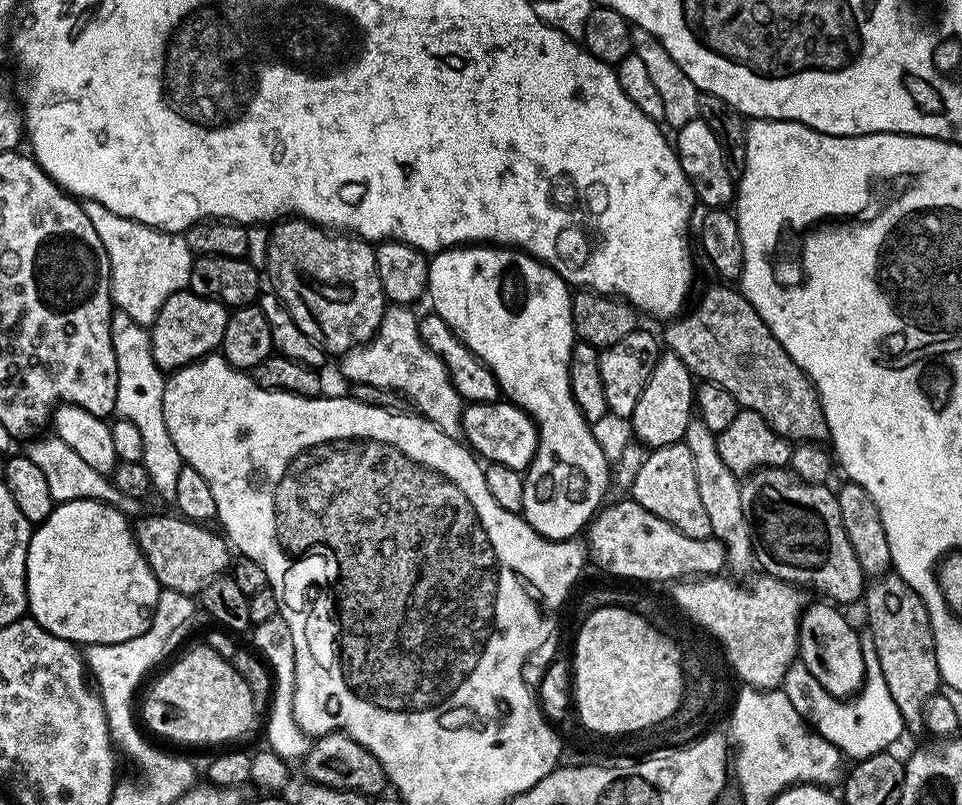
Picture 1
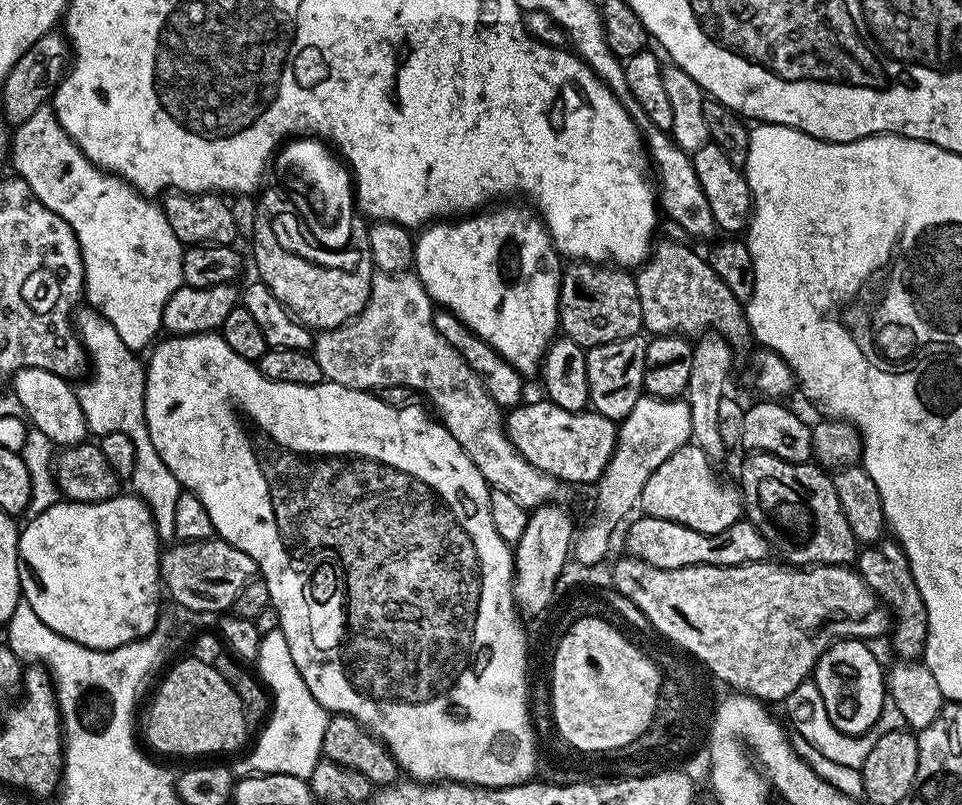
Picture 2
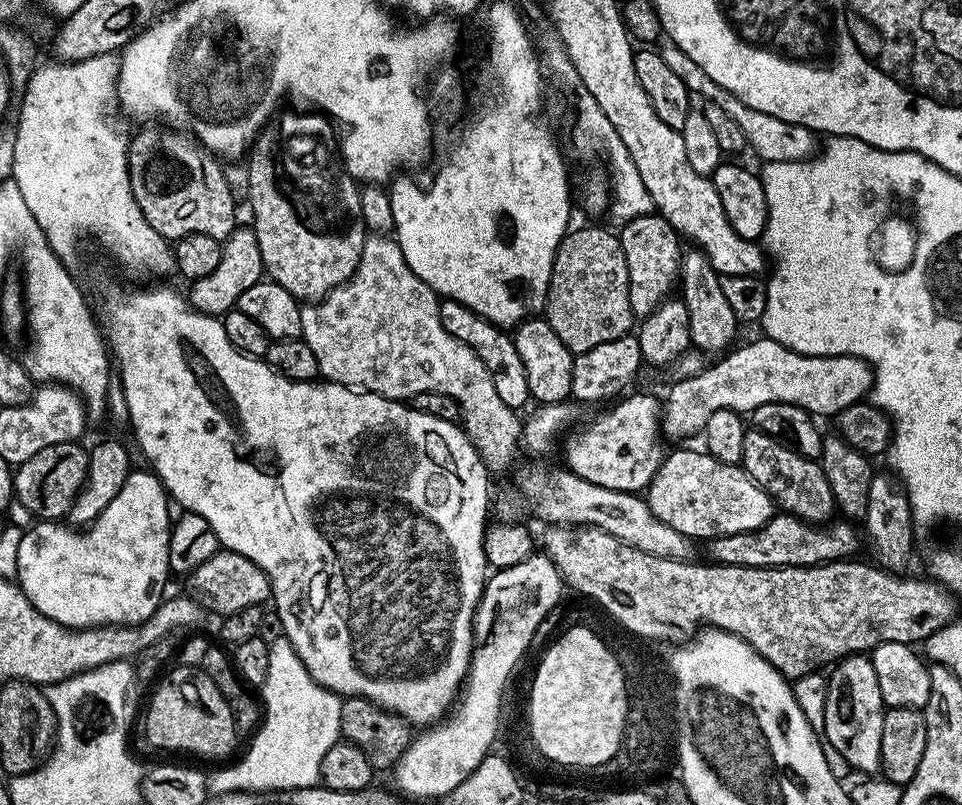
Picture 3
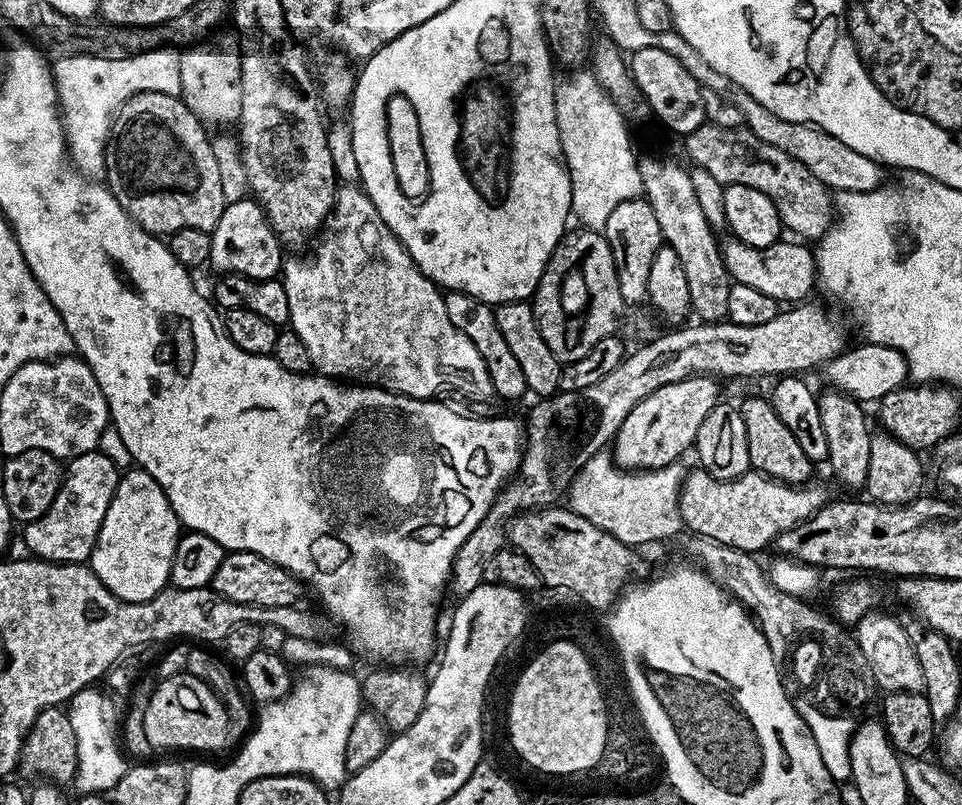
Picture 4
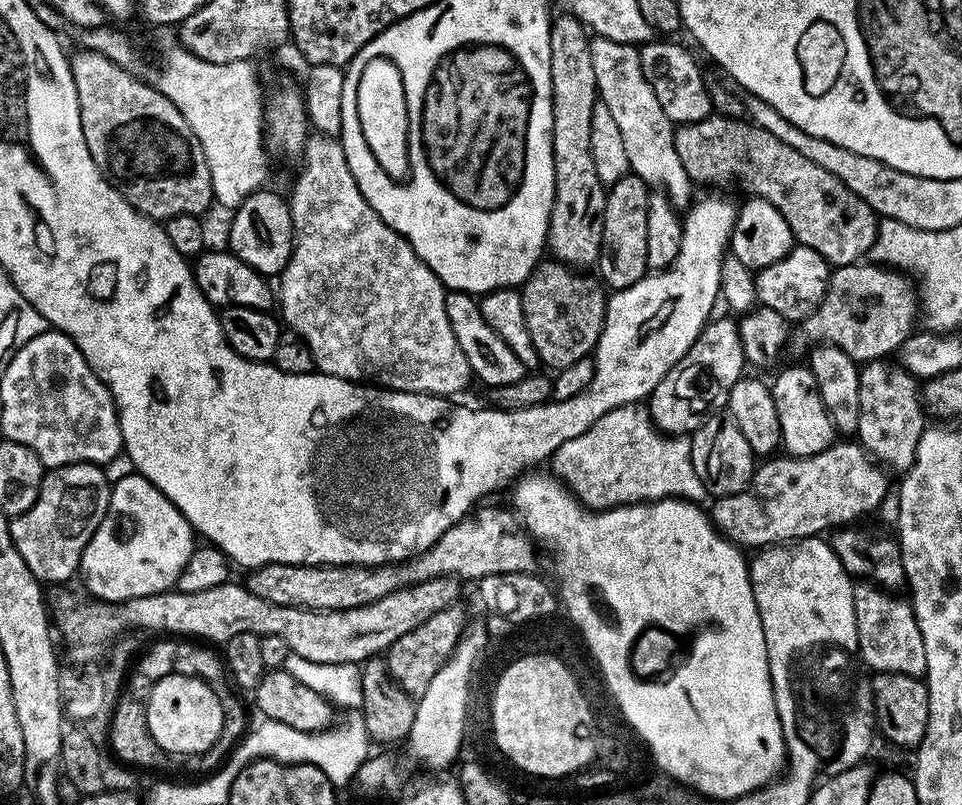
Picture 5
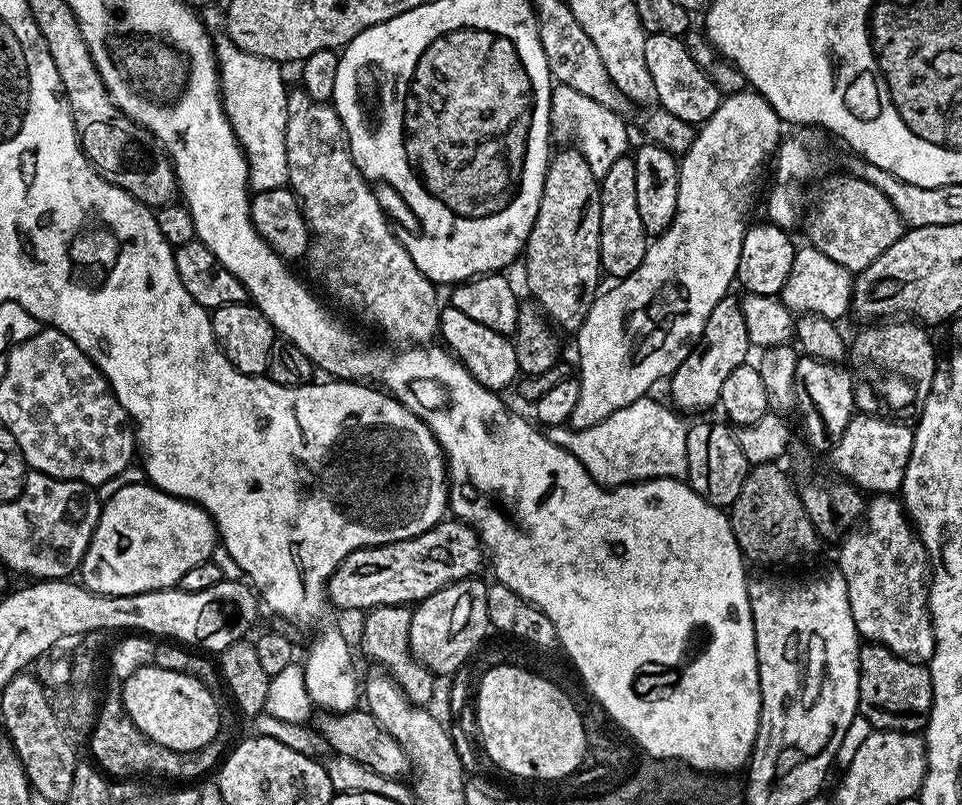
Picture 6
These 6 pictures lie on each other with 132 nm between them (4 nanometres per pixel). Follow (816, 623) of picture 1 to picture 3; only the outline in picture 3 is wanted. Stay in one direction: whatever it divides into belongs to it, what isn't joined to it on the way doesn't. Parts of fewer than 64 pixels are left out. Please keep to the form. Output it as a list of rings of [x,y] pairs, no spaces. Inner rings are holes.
[[[864,654],[846,656],[832,670],[827,677],[823,739],[827,747],[836,750],[849,763],[852,770],[864,772],[860,774],[879,773],[886,705],[878,690],[878,674],[874,674],[872,661]]]

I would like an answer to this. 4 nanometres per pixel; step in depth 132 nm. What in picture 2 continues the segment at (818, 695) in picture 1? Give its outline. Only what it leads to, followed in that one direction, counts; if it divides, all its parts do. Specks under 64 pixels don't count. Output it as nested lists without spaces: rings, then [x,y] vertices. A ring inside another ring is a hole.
[[[807,680],[801,686],[798,686],[793,693],[788,694],[782,702],[782,708],[785,708],[788,720],[796,730],[796,734],[809,742],[810,745],[821,751],[826,758],[838,762],[843,766],[850,766],[859,769],[864,764],[866,757],[874,748],[880,734],[893,732],[895,729],[904,728],[905,722],[898,708],[891,704],[885,703],[883,711],[880,714],[879,722],[876,723],[875,729],[866,732],[861,736],[842,735],[830,722],[829,714],[826,711],[826,704],[822,700],[822,694],[819,693],[815,681]]]

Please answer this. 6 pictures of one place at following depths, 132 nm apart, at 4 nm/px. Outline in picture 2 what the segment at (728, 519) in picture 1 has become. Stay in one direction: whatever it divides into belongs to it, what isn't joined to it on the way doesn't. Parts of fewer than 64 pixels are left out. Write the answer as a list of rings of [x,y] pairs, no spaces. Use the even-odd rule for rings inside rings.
[[[705,332],[692,345],[690,358],[690,382],[686,399],[690,410],[691,443],[708,455],[709,460],[719,462],[726,455],[722,434],[718,431],[718,406],[726,394],[724,383],[732,372],[734,349],[718,332]]]

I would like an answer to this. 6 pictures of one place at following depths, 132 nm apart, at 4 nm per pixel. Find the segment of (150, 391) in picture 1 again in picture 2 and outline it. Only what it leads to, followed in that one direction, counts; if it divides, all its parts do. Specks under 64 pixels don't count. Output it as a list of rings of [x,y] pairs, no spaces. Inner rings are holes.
[[[87,306],[81,307],[80,310],[76,316],[75,331],[88,354],[91,375],[83,381],[85,384],[77,387],[75,391],[82,406],[82,414],[88,423],[89,433],[99,438],[117,432],[126,434],[126,438],[134,442],[136,457],[134,474],[130,478],[131,491],[148,504],[150,514],[154,518],[157,538],[161,542],[175,541],[174,517],[178,511],[178,498],[182,489],[178,478],[174,478],[166,462],[162,462],[158,450],[154,448],[154,442],[150,442],[150,430],[144,413],[145,361],[137,353],[131,352],[126,342],[122,342],[122,338],[118,338],[118,330],[114,330],[114,326],[110,326],[110,322],[106,322],[100,312]]]

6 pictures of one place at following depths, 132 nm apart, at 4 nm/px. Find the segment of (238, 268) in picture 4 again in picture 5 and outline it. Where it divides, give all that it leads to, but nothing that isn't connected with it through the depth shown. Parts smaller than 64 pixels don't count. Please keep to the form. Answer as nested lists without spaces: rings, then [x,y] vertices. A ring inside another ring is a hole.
[[[251,192],[231,213],[227,247],[242,262],[254,266],[266,278],[279,277],[292,253],[292,209],[289,201],[276,192]]]

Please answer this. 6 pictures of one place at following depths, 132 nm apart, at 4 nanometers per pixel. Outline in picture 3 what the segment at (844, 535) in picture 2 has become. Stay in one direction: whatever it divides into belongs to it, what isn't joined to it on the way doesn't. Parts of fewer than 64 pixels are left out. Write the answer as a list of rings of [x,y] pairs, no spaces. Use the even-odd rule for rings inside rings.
[[[755,430],[745,431],[742,442],[742,467],[759,488],[766,490],[773,505],[787,515],[796,516],[810,524],[833,519],[836,503],[832,497],[830,482],[826,482],[826,474],[820,469],[819,463],[807,460],[796,449],[770,438],[770,434]]]

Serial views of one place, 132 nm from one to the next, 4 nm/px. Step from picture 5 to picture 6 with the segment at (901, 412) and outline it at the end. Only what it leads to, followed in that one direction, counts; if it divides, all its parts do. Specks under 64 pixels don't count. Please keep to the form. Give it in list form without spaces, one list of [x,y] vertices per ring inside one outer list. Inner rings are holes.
[[[892,318],[861,328],[864,329],[853,340],[851,337],[851,347],[846,352],[854,381],[852,393],[856,408],[864,414],[919,413],[930,394],[938,367],[936,352],[928,337],[929,329],[908,318]]]

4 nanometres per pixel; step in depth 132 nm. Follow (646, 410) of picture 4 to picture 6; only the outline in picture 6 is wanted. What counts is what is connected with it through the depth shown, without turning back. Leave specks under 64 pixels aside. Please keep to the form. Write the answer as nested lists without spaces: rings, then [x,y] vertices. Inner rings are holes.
[[[732,294],[723,296],[718,306],[710,310],[710,318],[704,327],[703,336],[696,341],[688,357],[676,367],[676,371],[670,377],[673,400],[671,403],[681,413],[704,412],[712,407],[715,409],[720,403],[722,385],[739,364],[749,359],[748,351],[750,351],[750,345],[739,299]]]

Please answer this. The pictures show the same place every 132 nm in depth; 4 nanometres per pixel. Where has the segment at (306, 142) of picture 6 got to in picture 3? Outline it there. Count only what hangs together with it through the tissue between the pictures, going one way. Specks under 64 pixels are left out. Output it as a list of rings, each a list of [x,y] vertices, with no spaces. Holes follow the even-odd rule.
[[[368,234],[364,236],[360,261],[352,277],[345,284],[339,284],[334,290],[330,290],[324,295],[323,300],[308,302],[303,305],[302,339],[306,342],[306,346],[310,346],[310,351],[314,353],[314,358],[318,358],[320,376],[327,383],[341,384],[347,388],[373,392],[379,396],[385,396],[387,400],[398,400],[401,402],[411,401],[411,396],[416,396],[419,392],[437,392],[440,396],[449,396],[460,407],[461,418],[459,417],[459,419],[462,421],[464,433],[468,435],[470,442],[478,450],[478,454],[485,466],[488,467],[489,473],[504,472],[511,466],[512,459],[516,456],[516,448],[518,452],[522,444],[521,417],[516,417],[519,415],[517,415],[514,409],[506,406],[506,402],[502,402],[502,398],[498,398],[498,390],[494,386],[494,378],[490,374],[488,367],[482,362],[482,358],[478,358],[478,354],[474,354],[474,350],[470,350],[470,346],[458,342],[458,338],[454,338],[454,334],[450,334],[447,332],[446,326],[442,326],[442,318],[438,318],[439,309],[440,300],[435,290],[430,286],[426,286],[426,282],[422,282],[422,278],[418,278],[418,274],[414,274],[414,270],[410,270],[400,245],[396,243],[395,239],[388,234]]]

